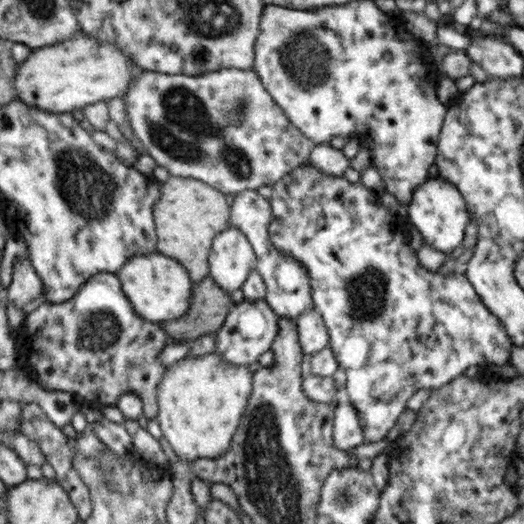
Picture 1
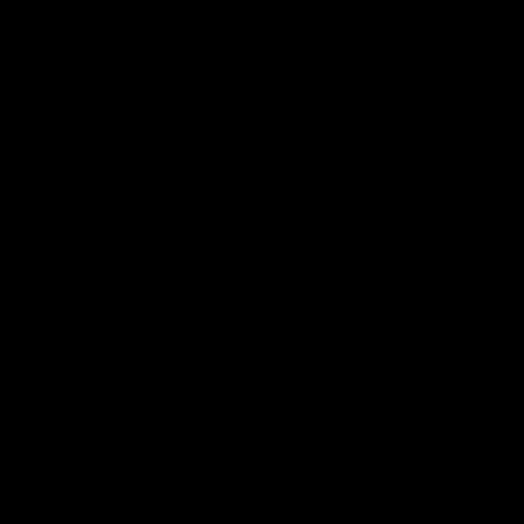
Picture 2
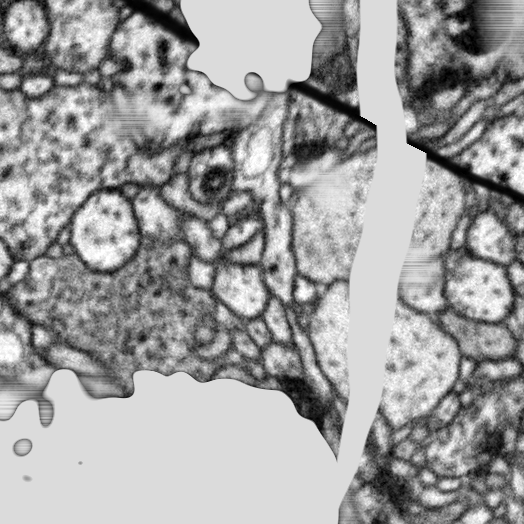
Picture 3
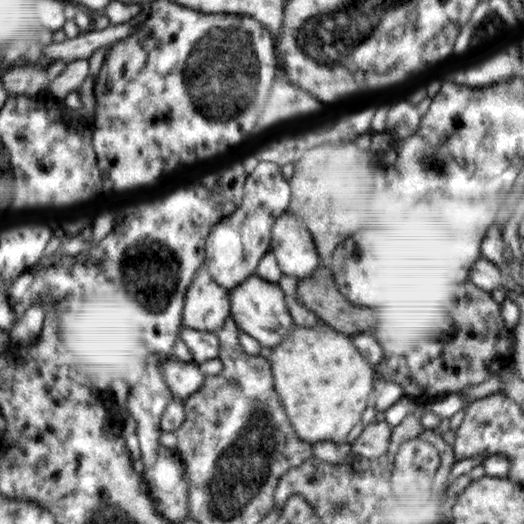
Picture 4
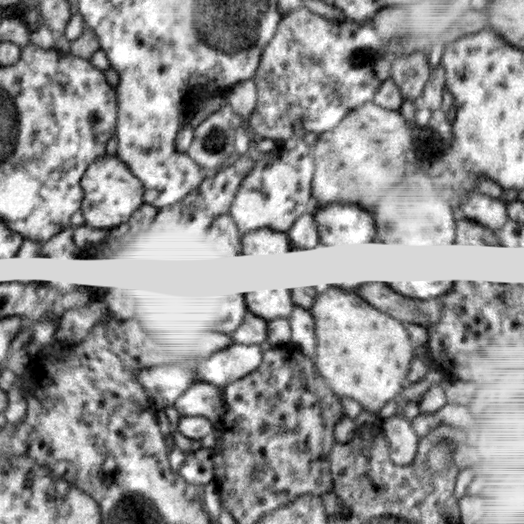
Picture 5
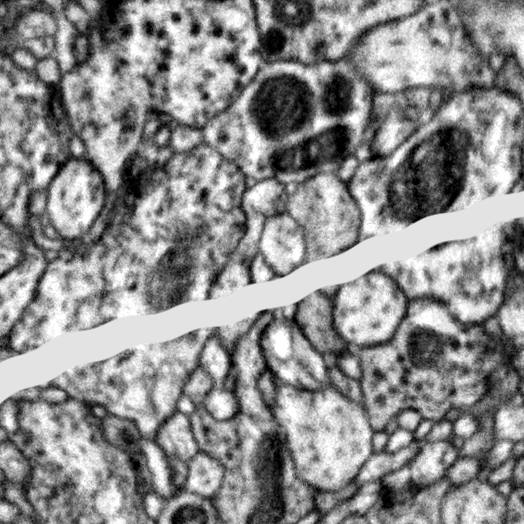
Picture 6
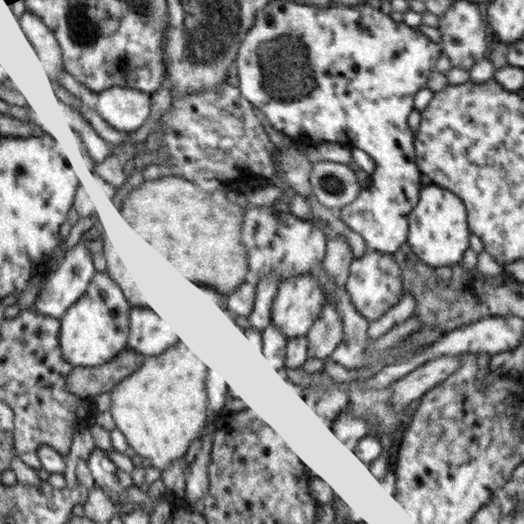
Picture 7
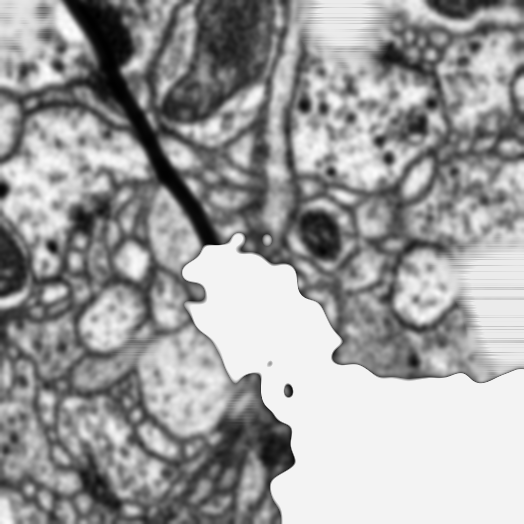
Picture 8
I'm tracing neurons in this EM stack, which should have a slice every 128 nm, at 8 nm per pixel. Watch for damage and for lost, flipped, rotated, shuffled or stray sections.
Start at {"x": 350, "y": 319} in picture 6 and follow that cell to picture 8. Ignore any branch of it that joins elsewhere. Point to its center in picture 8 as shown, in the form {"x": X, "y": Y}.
{"x": 108, "y": 324}

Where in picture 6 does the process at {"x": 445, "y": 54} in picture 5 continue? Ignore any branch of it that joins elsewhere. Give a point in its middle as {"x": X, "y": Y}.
{"x": 438, "y": 203}

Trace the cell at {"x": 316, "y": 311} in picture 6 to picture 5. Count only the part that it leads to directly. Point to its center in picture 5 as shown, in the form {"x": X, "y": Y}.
{"x": 423, "y": 313}

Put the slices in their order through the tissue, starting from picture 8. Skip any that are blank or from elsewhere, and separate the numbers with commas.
8, 3, 7, 5, 4, 1, 6

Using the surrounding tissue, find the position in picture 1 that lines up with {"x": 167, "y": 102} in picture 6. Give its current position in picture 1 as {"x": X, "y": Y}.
{"x": 351, "y": 114}

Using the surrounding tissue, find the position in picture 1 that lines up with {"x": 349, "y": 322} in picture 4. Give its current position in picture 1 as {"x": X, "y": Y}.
{"x": 171, "y": 334}

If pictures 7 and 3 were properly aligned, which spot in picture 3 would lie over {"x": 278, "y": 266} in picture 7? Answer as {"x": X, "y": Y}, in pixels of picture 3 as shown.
{"x": 268, "y": 257}

